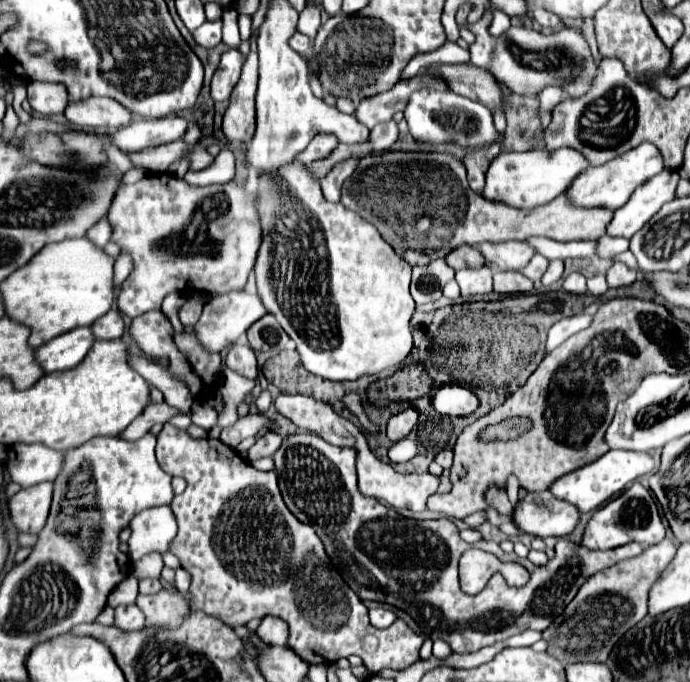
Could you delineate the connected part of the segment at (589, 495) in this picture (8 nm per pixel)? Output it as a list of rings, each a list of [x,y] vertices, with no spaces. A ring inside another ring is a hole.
[[[610,450],[604,456],[600,456],[596,462],[578,468],[562,478],[558,478],[550,490],[556,498],[568,500],[574,506],[580,508],[580,512],[590,512],[602,506],[606,500],[610,500],[614,494],[622,492],[626,484],[638,480],[640,476],[654,472],[654,458],[648,452],[632,452],[632,450]]]

